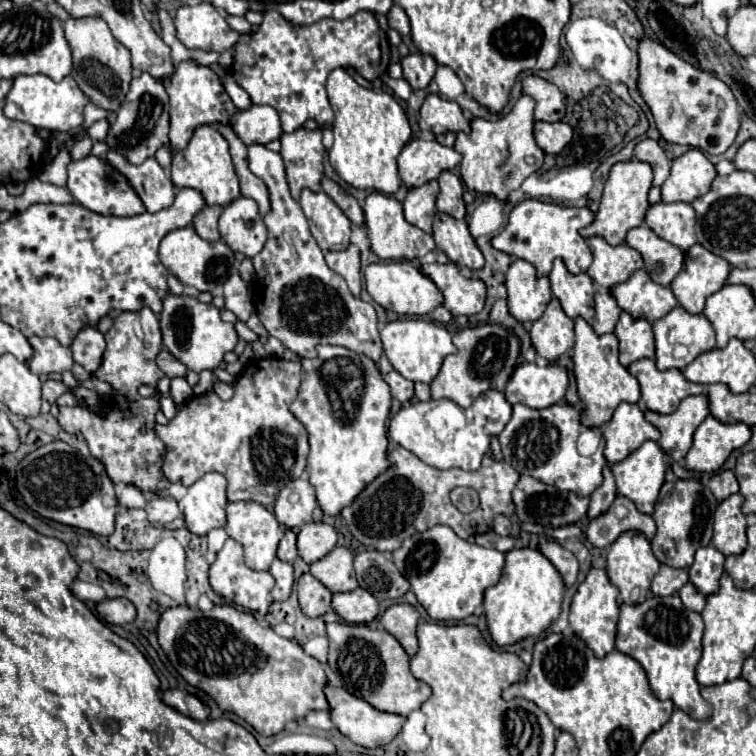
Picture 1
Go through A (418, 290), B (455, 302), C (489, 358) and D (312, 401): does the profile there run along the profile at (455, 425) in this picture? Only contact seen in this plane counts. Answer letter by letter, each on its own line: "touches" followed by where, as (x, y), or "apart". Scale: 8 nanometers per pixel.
A: apart
B: apart
C: touches (473, 401)
D: touches (386, 427)

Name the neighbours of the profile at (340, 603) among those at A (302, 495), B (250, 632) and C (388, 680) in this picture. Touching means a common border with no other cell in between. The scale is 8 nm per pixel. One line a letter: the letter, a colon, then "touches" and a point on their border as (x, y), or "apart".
A: apart
B: apart
C: touches (357, 623)

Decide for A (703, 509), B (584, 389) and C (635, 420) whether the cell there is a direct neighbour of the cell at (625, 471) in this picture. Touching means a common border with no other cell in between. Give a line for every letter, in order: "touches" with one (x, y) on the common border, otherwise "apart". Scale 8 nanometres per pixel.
A: touches (655, 503)
B: apart
C: touches (635, 450)

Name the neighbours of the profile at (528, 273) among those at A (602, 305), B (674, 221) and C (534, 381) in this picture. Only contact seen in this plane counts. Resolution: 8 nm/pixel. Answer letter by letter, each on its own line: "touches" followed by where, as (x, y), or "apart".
A: apart
B: apart
C: apart

